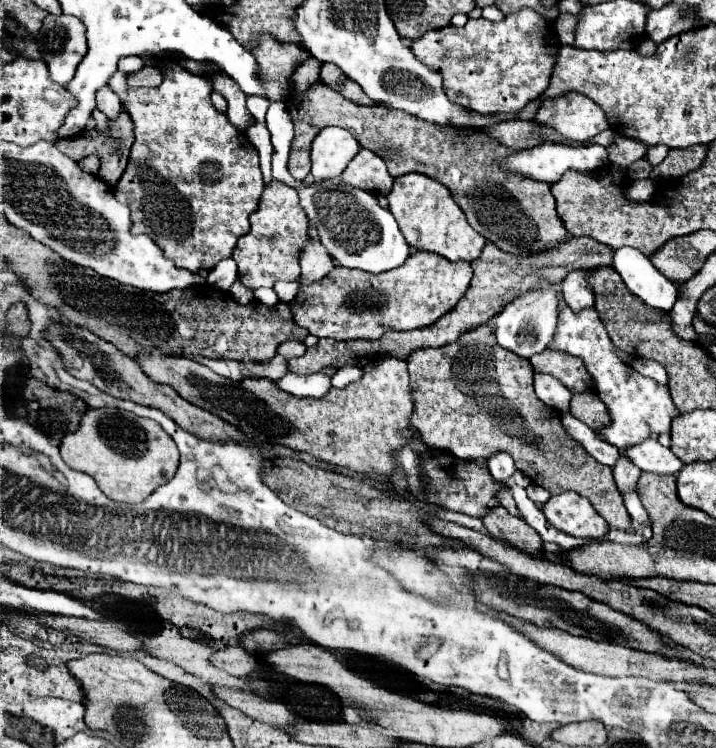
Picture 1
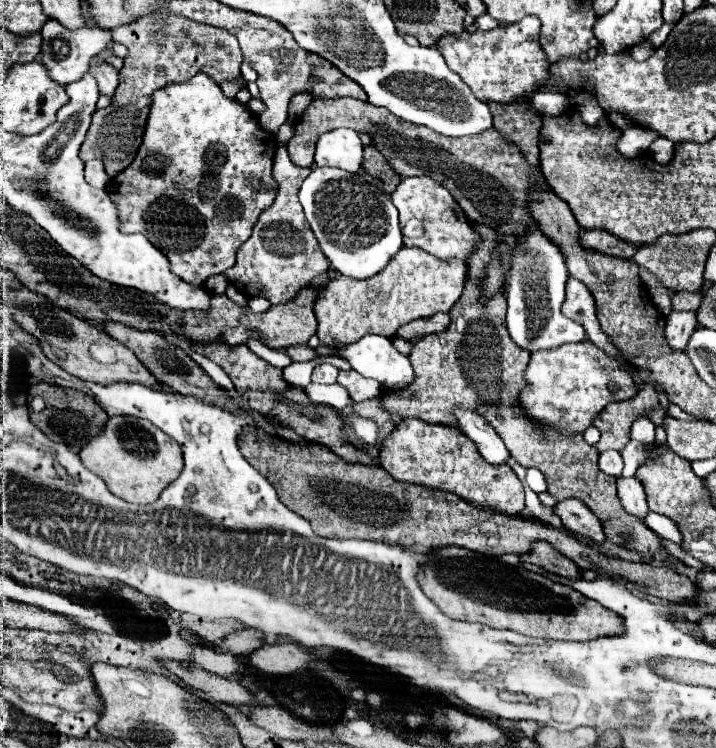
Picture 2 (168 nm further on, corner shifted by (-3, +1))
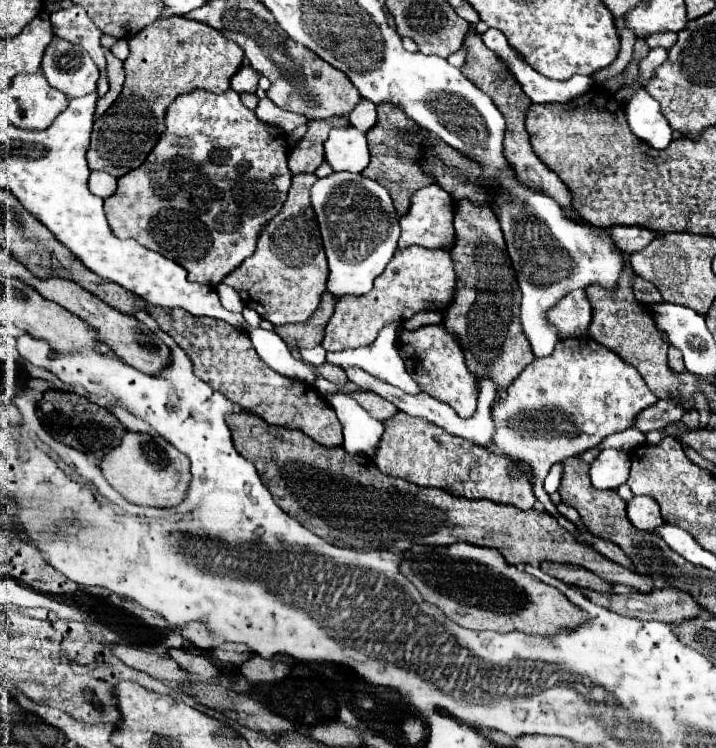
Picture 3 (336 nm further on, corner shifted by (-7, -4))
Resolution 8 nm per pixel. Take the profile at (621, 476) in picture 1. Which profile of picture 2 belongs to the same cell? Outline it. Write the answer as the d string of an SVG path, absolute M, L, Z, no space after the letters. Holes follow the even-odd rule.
M620 476L620 478L616 478L616 482L618 482L618 498L620 498L624 510L638 518L646 516L648 504L646 504L646 494L644 494L640 480L636 476L632 476L632 478Z

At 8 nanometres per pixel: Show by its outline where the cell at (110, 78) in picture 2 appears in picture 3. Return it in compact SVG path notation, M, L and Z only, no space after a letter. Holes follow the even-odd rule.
M74 5L70 9L56 11L50 15L50 21L52 21L52 29L54 29L56 37L82 45L90 53L90 57L96 61L98 69L106 71L106 59L104 59L104 51L100 45L102 33L92 23L92 19L88 17L88 13L82 7Z

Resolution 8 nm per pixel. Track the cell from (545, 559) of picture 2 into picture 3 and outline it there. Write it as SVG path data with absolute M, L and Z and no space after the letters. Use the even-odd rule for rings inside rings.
M542 563L540 569L552 577L562 579L564 583L576 585L576 587L584 587L584 589L594 589L600 593L610 593L612 591L612 583L604 581L602 577L590 573L588 569L582 569L578 565L570 565L570 563Z

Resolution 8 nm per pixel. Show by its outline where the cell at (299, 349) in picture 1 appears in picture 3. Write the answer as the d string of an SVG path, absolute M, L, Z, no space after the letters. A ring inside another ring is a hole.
M330 363L320 365L318 367L318 375L324 377L324 379L328 379L328 381L332 381L332 383L336 383L338 387L342 387L344 383L348 383L348 377L346 377L344 369L342 367L336 367L336 365L330 365Z

